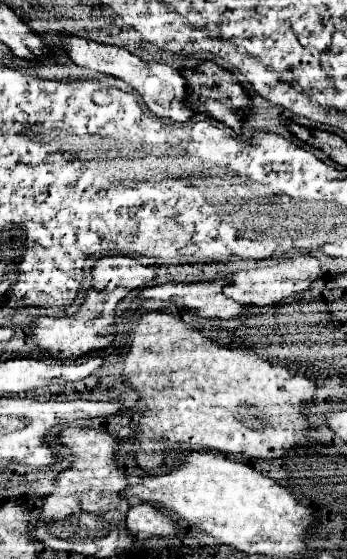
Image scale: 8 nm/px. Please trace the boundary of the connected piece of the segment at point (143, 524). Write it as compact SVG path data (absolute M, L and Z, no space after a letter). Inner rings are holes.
M150 503L130 505L126 513L126 527L134 539L146 539L152 535L164 535L164 537L178 535L176 523L170 517L162 515Z

